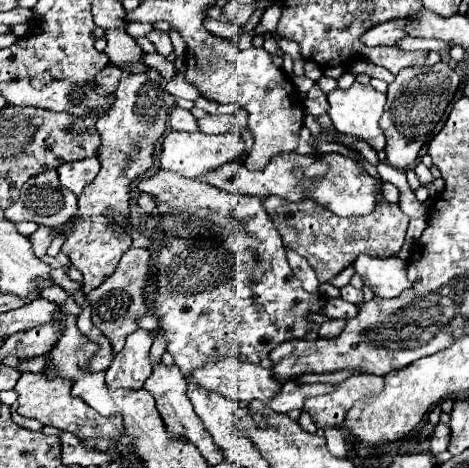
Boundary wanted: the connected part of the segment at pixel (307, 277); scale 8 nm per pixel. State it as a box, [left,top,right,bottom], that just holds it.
[287,251,319,293]

